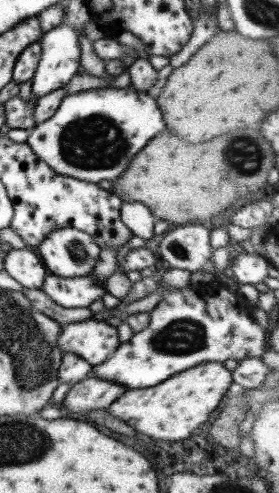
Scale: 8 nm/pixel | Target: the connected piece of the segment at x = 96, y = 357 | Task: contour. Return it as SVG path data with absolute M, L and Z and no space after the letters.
M93 318L61 325L55 342L61 353L76 354L92 367L107 360L120 344L116 327Z

